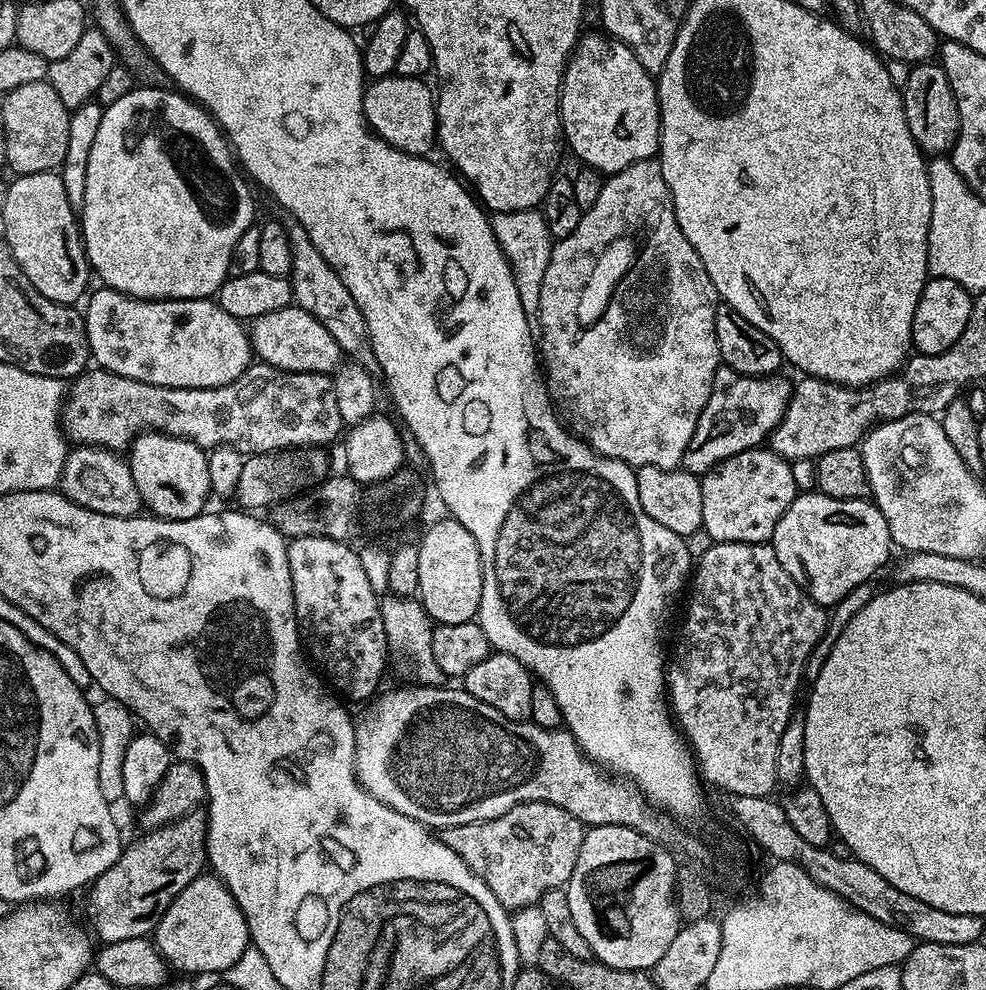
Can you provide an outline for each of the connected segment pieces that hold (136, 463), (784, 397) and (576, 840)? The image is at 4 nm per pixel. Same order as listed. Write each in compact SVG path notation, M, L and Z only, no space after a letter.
M141 432L132 441L126 452L126 459L130 473L134 476L134 483L141 494L143 507L153 516L159 516L161 520L185 520L194 518L205 511L204 504L210 497L210 470L208 469L208 457L205 449L199 448L194 442L183 440L177 436L167 436L165 432Z
M719 368L714 374L710 398L698 418L698 426L694 426L694 438L690 438L690 446L686 446L684 471L701 477L726 458L742 454L742 450L761 447L778 422L782 422L782 414L786 414L793 385L787 384L782 377L780 374L763 378L743 376L732 368Z
M526 802L481 824L443 829L439 838L470 866L474 874L478 874L478 878L482 878L482 882L486 882L486 886L490 886L490 894L498 898L502 907L515 910L539 905L548 888L567 885L574 874L574 862L578 862L585 831L583 822L562 810L562 806Z

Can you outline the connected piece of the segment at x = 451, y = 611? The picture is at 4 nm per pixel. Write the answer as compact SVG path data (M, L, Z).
M451 518L436 520L418 541L418 586L420 604L436 624L476 620L482 602L482 558L474 534Z

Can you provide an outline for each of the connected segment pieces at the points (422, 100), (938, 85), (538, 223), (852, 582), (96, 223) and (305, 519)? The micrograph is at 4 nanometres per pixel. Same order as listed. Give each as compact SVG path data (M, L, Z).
M381 76L373 79L364 89L364 116L368 120L368 126L381 136L390 146L402 150L411 156L427 157L428 152L433 147L437 147L436 139L436 106L434 103L433 89L428 89L424 85L425 81L421 77L406 78L405 76Z
M931 60L913 65L907 72L909 74L904 84L902 82L901 96L910 134L926 154L944 154L951 151L960 132L960 115L944 68Z
M536 208L526 210L510 210L509 212L491 213L492 229L498 246L506 254L506 258L512 267L514 286L518 286L518 298L522 301L522 310L526 314L526 322L532 333L540 331L540 303L542 302L542 278L546 278L546 266L550 266L550 254L554 243L550 230L546 226L546 218L543 211Z
M800 492L778 518L771 538L782 570L815 604L835 606L850 590L869 583L894 552L890 526L871 499L839 500L823 492Z
M136 86L130 94L118 98L118 102L107 105L102 114L102 123L98 126L98 134L94 138L94 146L90 150L90 162L86 165L86 194L78 219L88 263L91 271L100 275L101 285L133 296L135 300L202 300L215 297L229 277L228 267L234 242L238 242L239 236L246 229L253 227L255 220L252 219L256 216L256 204L252 201L251 190L248 189L249 181L242 175L233 149L220 125L195 100L179 91L171 91Z
M341 473L334 476L334 474L325 477L319 484L318 488L314 489L308 496L300 496L293 503L292 500L286 500L275 505L273 516L270 516L271 523L286 538L292 539L294 537L323 535L334 538L335 540L349 541L356 526L356 518L358 516L358 508L362 506L362 490L352 476Z

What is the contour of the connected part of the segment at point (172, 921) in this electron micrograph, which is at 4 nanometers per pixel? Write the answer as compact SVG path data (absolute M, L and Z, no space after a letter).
M202 874L170 902L156 924L154 943L169 969L180 974L216 972L222 974L250 947L246 918L234 902L228 887L211 874Z

